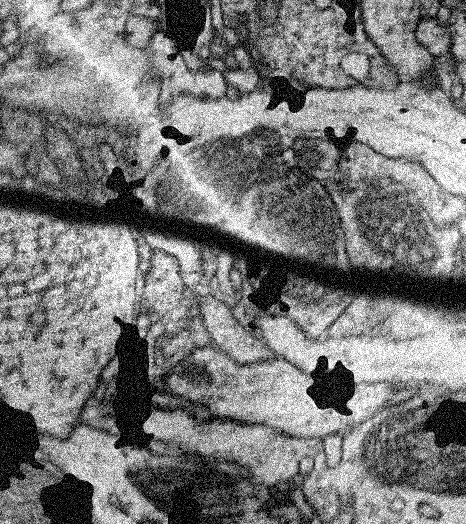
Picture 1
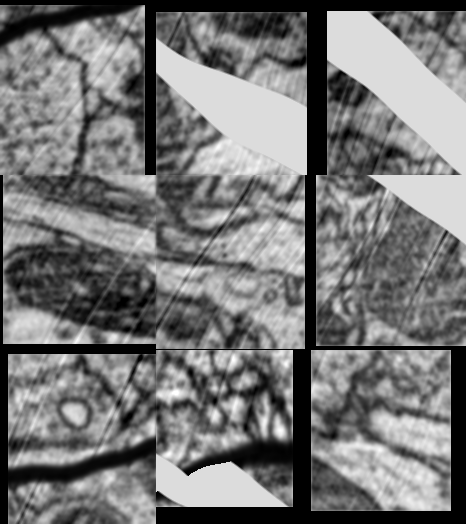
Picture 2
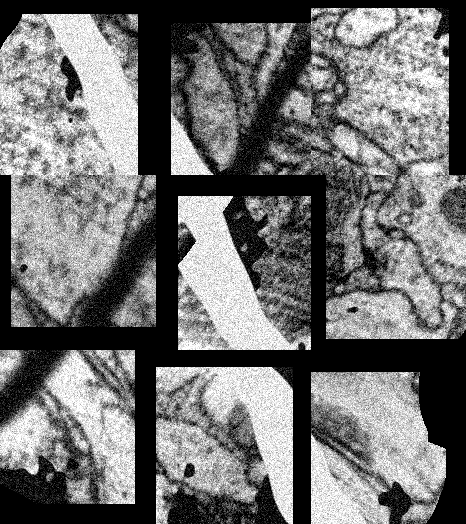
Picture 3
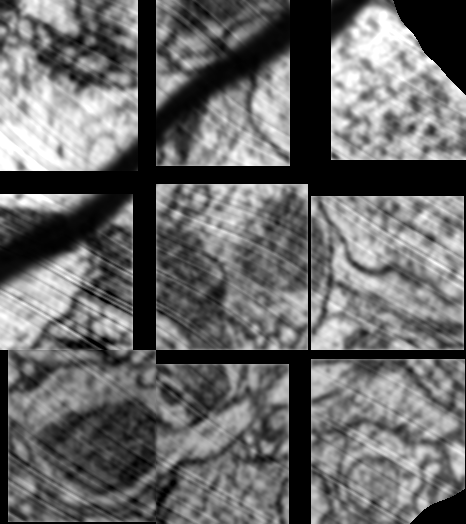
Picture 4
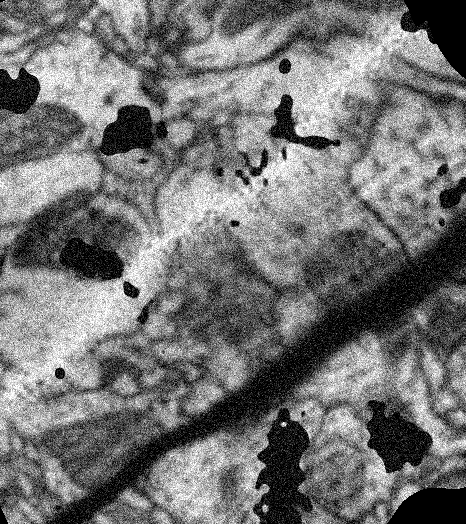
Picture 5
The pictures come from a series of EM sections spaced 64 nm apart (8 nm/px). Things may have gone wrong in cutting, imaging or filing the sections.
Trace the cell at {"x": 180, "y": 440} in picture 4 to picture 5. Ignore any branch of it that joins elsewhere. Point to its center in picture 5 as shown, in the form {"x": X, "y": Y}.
{"x": 100, "y": 446}

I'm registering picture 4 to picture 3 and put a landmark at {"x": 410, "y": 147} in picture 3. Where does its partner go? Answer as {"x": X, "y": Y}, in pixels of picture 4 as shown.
{"x": 180, "y": 491}

